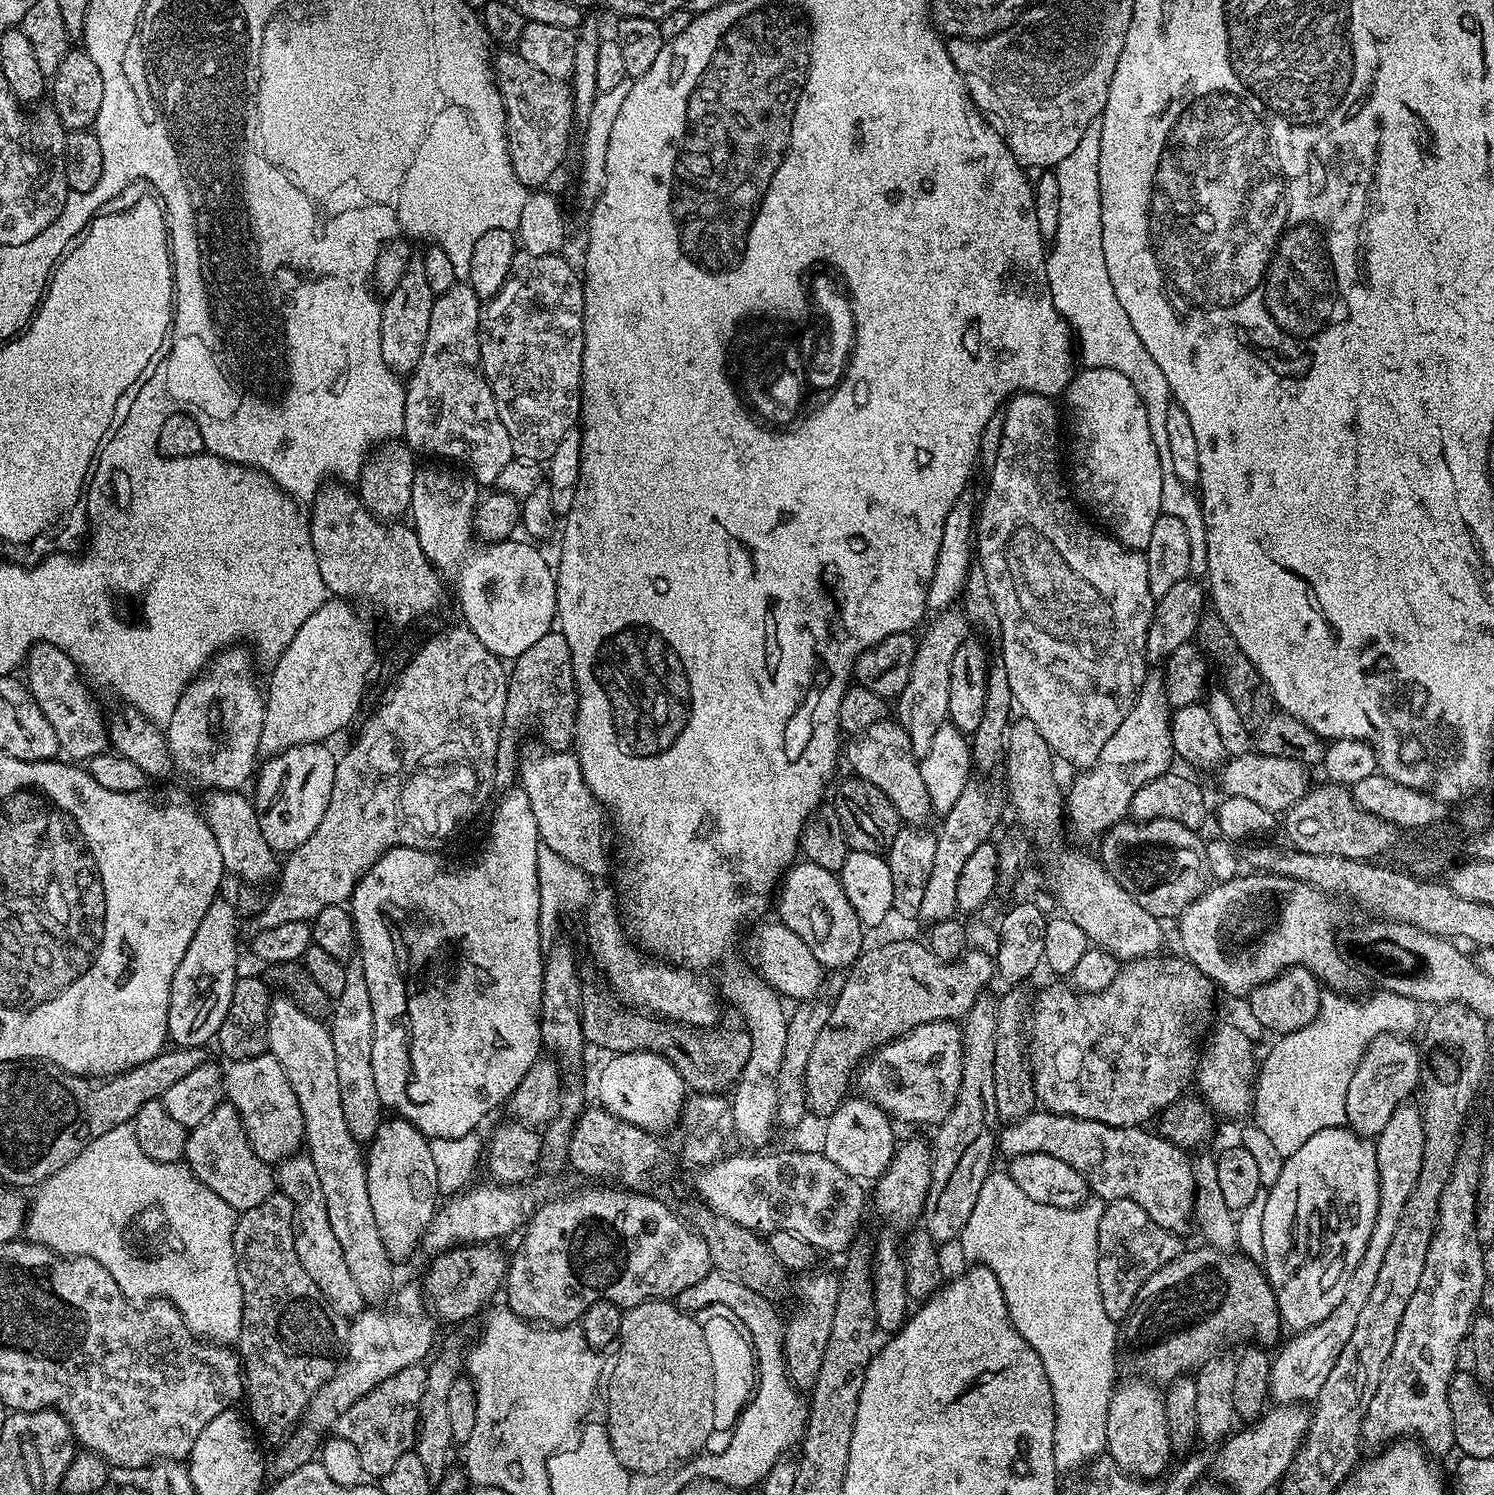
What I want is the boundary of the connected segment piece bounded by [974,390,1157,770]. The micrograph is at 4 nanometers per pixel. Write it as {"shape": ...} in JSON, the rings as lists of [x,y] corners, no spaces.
{"shape":[[[1024,390],[1013,395],[1003,409],[1004,425],[1002,426],[1001,446],[998,447],[997,461],[990,467],[988,478],[988,493],[984,496],[984,504],[978,510],[978,527],[974,533],[978,545],[978,563],[986,572],[990,594],[994,606],[997,607],[998,620],[1001,623],[998,643],[1000,643],[999,659],[1006,668],[1006,678],[1010,682],[1012,699],[1018,708],[1024,712],[1023,719],[1028,720],[1046,738],[1048,747],[1057,757],[1060,756],[1068,764],[1073,764],[1076,770],[1090,768],[1098,754],[1102,754],[1102,746],[1106,746],[1106,738],[1122,726],[1122,718],[1130,714],[1134,703],[1134,694],[1144,685],[1146,675],[1146,634],[1156,609],[1157,597],[1150,594],[1148,581],[1148,557],[1143,551],[1124,547],[1107,531],[1095,532],[1086,521],[1080,517],[1081,509],[1068,501],[1068,492],[1064,489],[1064,480],[1060,477],[1060,464],[1056,461],[1056,432],[1052,427],[1056,424],[1056,408],[1047,396],[1040,396],[1034,391]]]}

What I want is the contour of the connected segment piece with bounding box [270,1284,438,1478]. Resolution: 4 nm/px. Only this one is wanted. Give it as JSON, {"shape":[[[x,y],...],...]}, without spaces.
{"shape":[[[404,1284],[401,1288],[399,1285],[383,1306],[365,1307],[363,1312],[351,1317],[348,1357],[345,1358],[344,1365],[317,1392],[315,1389],[311,1393],[308,1406],[298,1423],[277,1447],[281,1448],[277,1450],[276,1457],[270,1460],[273,1477],[288,1476],[294,1470],[313,1463],[329,1435],[328,1427],[331,1424],[333,1427],[347,1408],[374,1390],[374,1386],[386,1382],[386,1378],[429,1359],[428,1351],[436,1340],[438,1324],[426,1303],[425,1293],[417,1288],[412,1284]]]}

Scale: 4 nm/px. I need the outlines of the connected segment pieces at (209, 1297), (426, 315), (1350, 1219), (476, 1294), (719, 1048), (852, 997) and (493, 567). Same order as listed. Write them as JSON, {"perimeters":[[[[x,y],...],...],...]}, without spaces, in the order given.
{"perimeters":[[[[131,1123],[122,1126],[114,1126],[114,1130],[106,1130],[102,1138],[94,1138],[86,1150],[82,1150],[62,1170],[58,1170],[49,1180],[39,1185],[35,1193],[36,1201],[31,1201],[26,1212],[26,1219],[22,1229],[23,1235],[33,1244],[46,1246],[59,1256],[85,1256],[91,1260],[97,1260],[103,1268],[118,1282],[122,1294],[133,1302],[151,1302],[157,1298],[163,1298],[171,1302],[182,1314],[186,1326],[197,1338],[203,1338],[208,1342],[236,1342],[240,1338],[240,1327],[244,1317],[244,1299],[242,1298],[242,1286],[238,1282],[238,1270],[236,1269],[236,1255],[234,1254],[234,1230],[238,1213],[231,1208],[210,1186],[206,1186],[199,1178],[188,1169],[187,1163],[177,1162],[167,1164],[166,1162],[154,1162],[142,1150],[138,1144],[138,1138],[134,1134]]],[[[420,258],[409,262],[398,287],[389,296],[383,297],[380,309],[382,358],[386,358],[386,366],[390,366],[392,372],[411,374],[418,366],[418,358],[422,358],[422,346],[426,342],[426,330],[430,330],[430,310],[434,310],[436,298],[437,293],[426,286],[426,270]]],[[[1347,1126],[1339,1128],[1327,1128],[1318,1130],[1314,1138],[1306,1138],[1303,1146],[1298,1146],[1294,1154],[1286,1157],[1282,1172],[1278,1174],[1278,1182],[1274,1182],[1268,1188],[1266,1198],[1266,1210],[1263,1211],[1262,1219],[1262,1250],[1264,1259],[1262,1269],[1268,1277],[1269,1286],[1273,1288],[1274,1298],[1277,1300],[1277,1310],[1280,1311],[1280,1318],[1285,1329],[1292,1328],[1293,1333],[1302,1332],[1304,1329],[1322,1322],[1338,1302],[1342,1302],[1342,1294],[1346,1294],[1346,1282],[1350,1282],[1350,1274],[1354,1274],[1354,1266],[1366,1254],[1366,1242],[1370,1242],[1370,1230],[1374,1230],[1374,1218],[1378,1214],[1378,1162],[1376,1161],[1376,1150],[1371,1139],[1359,1136]]],[[[488,1242],[469,1244],[431,1257],[432,1265],[424,1276],[423,1287],[430,1297],[430,1308],[437,1321],[449,1320],[456,1324],[474,1315],[499,1288],[501,1291],[505,1287],[509,1257],[496,1248]]],[[[585,983],[580,990],[582,1034],[591,1047],[593,1044],[596,1048],[605,1048],[608,1054],[652,1052],[656,1056],[664,1056],[671,1062],[672,1068],[678,1070],[681,1085],[693,1093],[719,1094],[723,1088],[731,1089],[743,1074],[743,1066],[750,1058],[751,1039],[747,1031],[716,1032],[720,1030],[696,1028],[675,1020],[657,1018],[613,1002],[609,993],[601,988]]],[[[919,939],[865,947],[847,969],[848,977],[832,1000],[830,1018],[808,1055],[804,1075],[807,1107],[830,1114],[845,1099],[848,1075],[855,1073],[877,1046],[891,1044],[926,1022],[963,1021],[992,976],[994,980],[993,957],[972,951],[965,951],[959,960],[943,960]]],[[[417,467],[412,487],[410,526],[418,534],[418,542],[433,566],[439,565],[441,569],[453,568],[456,571],[456,596],[460,599],[463,623],[474,634],[478,634],[478,640],[493,654],[512,662],[517,656],[530,650],[530,646],[534,646],[534,642],[538,642],[542,634],[553,631],[557,623],[554,568],[553,565],[548,565],[547,558],[536,549],[539,547],[535,543],[516,540],[517,538],[491,542],[481,542],[474,538],[473,511],[474,499],[468,493],[462,477],[455,476],[444,468]]]]}

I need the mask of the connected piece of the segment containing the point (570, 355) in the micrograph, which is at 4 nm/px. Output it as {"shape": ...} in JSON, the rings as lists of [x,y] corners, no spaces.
{"shape":[[[517,251],[510,274],[498,294],[480,313],[480,369],[492,387],[498,418],[510,434],[512,451],[522,459],[551,461],[566,430],[577,427],[580,418],[580,375],[584,349],[584,281],[563,260],[563,255],[539,256]]]}

